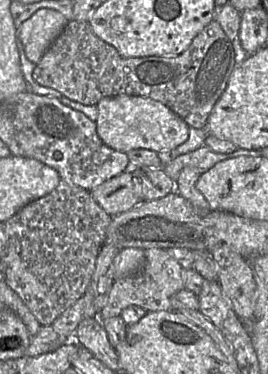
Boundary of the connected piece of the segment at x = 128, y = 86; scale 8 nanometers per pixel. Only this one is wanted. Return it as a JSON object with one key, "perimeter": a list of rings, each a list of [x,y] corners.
{"perimeter":[[[73,19],[35,64],[32,77],[38,84],[84,105],[96,105],[104,97],[123,94],[150,98],[167,106],[189,127],[205,129],[235,65],[233,46],[216,20],[211,21],[178,56],[125,58],[98,38],[88,22]]]}

